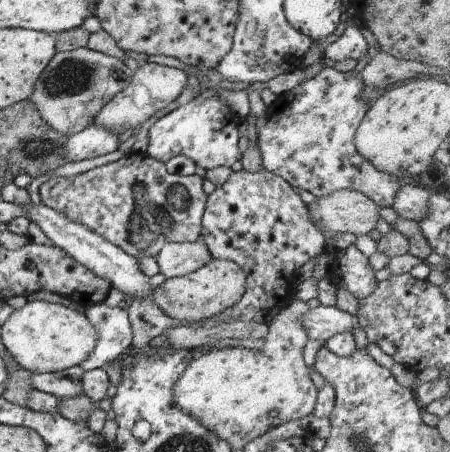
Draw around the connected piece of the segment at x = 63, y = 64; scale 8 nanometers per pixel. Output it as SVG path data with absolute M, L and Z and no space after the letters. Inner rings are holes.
M87 47L71 52L56 52L43 74L35 82L35 92L28 98L37 106L43 120L59 134L68 136L85 130L97 118L97 114L107 106L121 90L131 84L132 71L122 60Z

